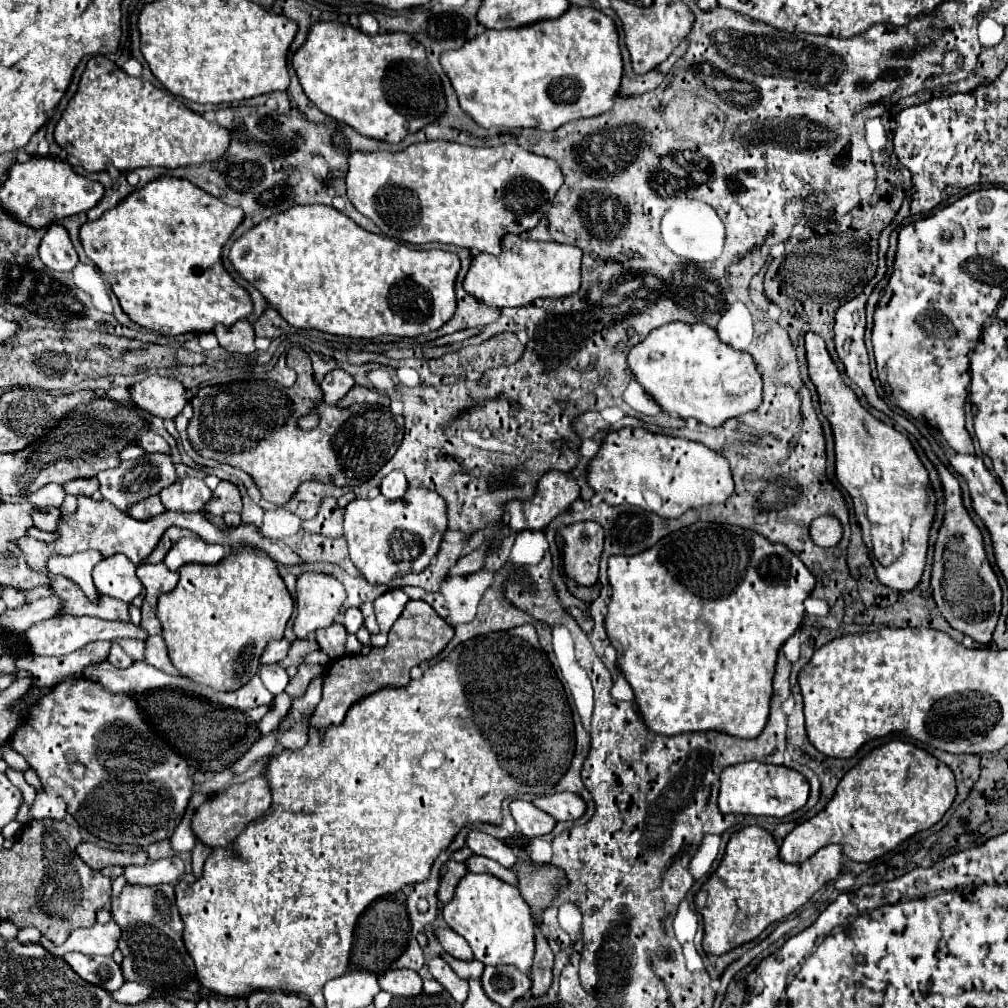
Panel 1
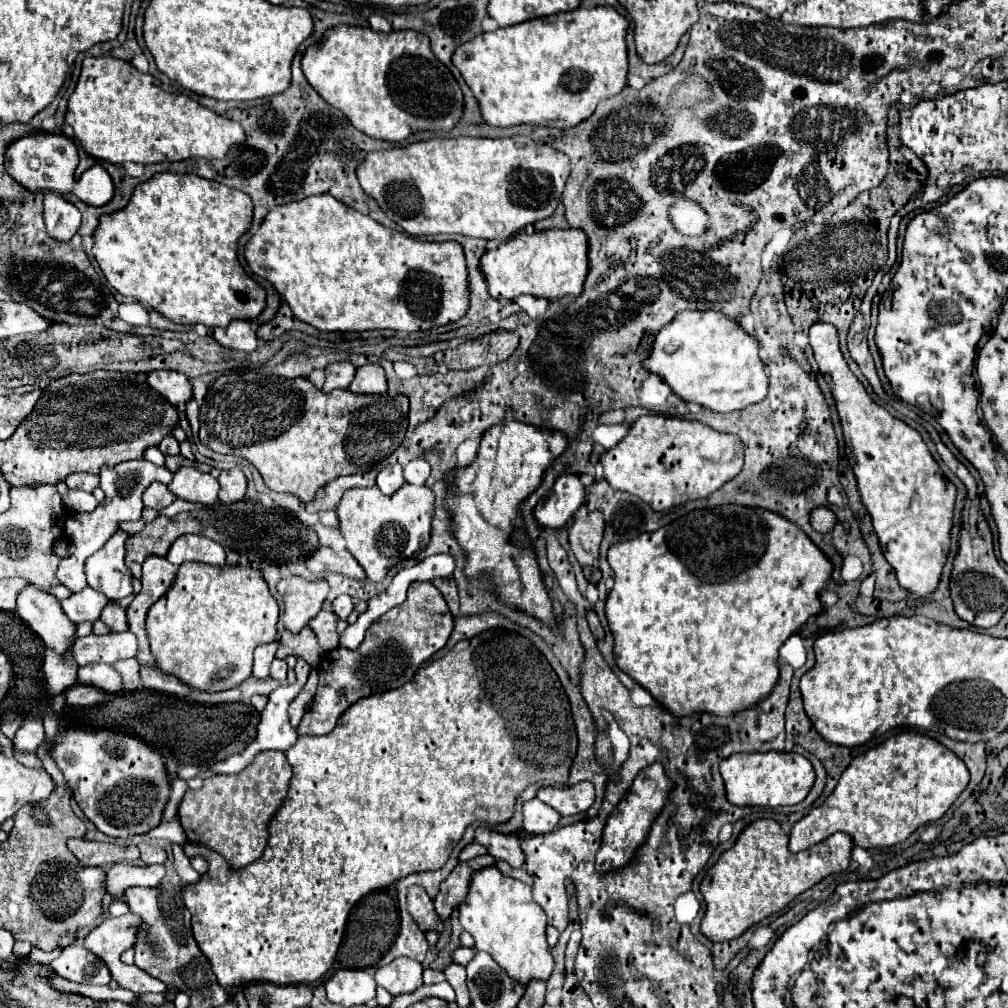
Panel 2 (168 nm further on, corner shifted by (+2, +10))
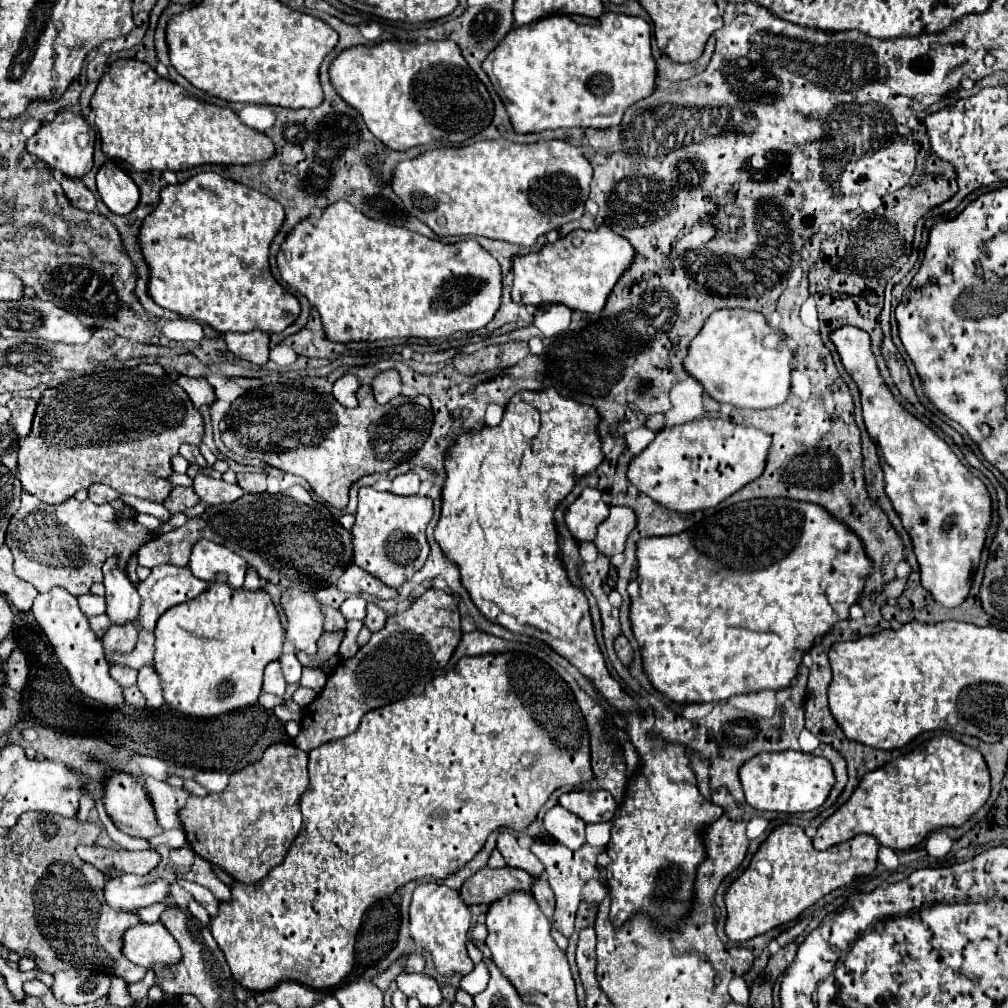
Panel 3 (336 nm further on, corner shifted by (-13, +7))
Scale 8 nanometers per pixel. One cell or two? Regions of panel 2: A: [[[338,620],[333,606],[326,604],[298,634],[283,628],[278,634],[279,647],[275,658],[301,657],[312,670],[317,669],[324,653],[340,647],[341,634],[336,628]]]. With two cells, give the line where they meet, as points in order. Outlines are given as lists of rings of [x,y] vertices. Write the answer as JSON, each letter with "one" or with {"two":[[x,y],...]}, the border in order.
{"A":{"two":[[308,625],[317,639],[324,652]]}}

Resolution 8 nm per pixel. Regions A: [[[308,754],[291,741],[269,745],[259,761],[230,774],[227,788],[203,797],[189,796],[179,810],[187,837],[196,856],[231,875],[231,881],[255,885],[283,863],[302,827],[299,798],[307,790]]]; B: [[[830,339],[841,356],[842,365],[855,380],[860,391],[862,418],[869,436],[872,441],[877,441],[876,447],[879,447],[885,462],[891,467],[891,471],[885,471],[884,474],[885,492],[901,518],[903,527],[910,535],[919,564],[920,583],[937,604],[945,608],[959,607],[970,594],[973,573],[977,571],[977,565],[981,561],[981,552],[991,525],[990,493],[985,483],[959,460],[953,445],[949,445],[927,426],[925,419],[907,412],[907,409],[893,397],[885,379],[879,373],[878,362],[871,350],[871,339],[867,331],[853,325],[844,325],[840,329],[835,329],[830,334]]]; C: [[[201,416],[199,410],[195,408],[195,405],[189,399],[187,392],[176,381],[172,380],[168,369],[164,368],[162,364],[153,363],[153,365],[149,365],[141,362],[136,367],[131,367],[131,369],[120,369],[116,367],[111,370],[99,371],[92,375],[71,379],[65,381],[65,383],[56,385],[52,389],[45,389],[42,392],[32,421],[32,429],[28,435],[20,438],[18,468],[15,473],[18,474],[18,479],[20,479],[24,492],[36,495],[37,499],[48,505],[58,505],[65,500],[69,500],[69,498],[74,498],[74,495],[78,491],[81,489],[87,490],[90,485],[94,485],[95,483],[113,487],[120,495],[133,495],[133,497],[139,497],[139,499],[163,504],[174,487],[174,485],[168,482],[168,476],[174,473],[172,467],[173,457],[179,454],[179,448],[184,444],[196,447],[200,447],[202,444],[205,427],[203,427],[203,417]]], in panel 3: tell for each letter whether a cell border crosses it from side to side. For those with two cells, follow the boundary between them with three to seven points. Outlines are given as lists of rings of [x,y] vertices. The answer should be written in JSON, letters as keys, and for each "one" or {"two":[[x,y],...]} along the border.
{"A":"one","B":"one","C":"one"}

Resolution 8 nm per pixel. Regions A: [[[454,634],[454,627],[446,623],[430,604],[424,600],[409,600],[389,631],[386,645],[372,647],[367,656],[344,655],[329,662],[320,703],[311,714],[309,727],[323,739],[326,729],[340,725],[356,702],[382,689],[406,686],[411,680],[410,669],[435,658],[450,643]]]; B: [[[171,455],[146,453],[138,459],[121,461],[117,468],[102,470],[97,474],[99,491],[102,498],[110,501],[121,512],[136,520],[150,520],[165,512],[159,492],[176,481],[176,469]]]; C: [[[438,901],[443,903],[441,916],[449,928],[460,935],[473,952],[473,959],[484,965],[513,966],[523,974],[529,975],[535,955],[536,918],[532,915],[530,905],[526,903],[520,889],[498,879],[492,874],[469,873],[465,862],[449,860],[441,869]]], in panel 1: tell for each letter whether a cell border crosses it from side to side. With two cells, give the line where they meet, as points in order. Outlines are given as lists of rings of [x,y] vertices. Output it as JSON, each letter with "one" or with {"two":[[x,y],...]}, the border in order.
{"A":"one","B":{"two":[[158,494],[153,493],[134,503],[127,513]]},"C":{"two":[[468,872],[457,883],[453,896],[443,905]]}}

